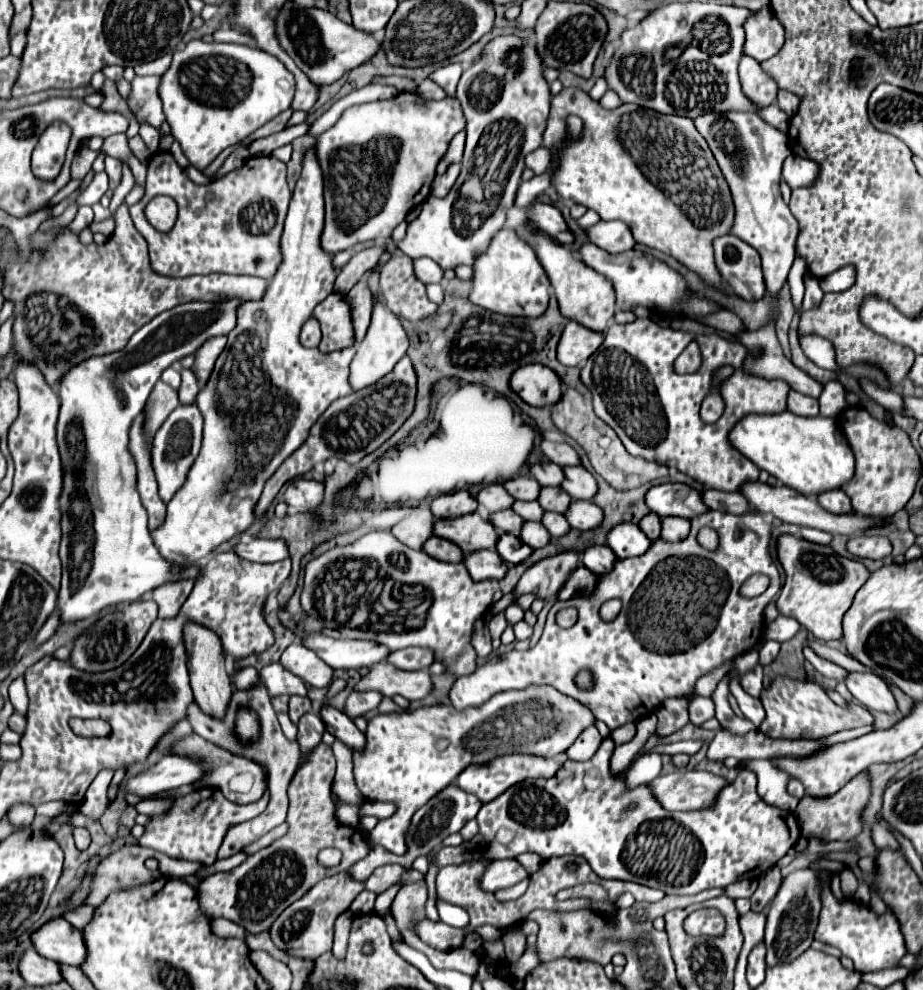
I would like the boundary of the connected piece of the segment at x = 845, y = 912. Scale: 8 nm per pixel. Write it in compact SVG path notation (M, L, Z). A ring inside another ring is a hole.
M823 872L821 876L825 880L823 910L821 910L815 938L825 944L837 946L845 956L849 956L855 962L857 972L877 972L883 968L895 968L897 962L907 954L899 922L889 912L879 918L869 908L859 908L853 900L837 902L835 896L831 894L827 872Z

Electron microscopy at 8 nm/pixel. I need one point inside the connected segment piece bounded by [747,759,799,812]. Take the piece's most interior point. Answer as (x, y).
(771, 784)

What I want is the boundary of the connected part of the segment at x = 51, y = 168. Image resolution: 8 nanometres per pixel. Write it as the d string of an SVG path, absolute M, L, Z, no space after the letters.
M53 122L41 134L33 154L31 168L39 179L50 181L59 174L71 138L71 128L65 122Z

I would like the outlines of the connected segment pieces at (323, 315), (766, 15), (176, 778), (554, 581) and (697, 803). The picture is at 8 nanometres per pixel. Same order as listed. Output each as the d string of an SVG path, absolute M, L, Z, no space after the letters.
M329 294L321 304L317 304L313 316L319 320L323 330L323 340L319 344L321 352L335 352L355 344L351 308L343 294Z
M765 4L761 10L751 14L745 20L745 46L743 54L765 62L775 56L785 42L785 28L775 18L771 4Z
M165 756L149 770L137 776L125 778L117 786L117 790L143 798L143 796L153 796L185 784L193 784L195 780L199 780L199 774L203 774L199 762L189 758L179 758L179 756Z
M565 550L557 556L551 558L543 558L539 562L535 562L519 580L517 588L511 594L505 594L499 602L493 604L493 614L505 610L509 604L513 604L513 598L519 598L521 594L529 594L533 592L539 598L549 598L555 596L559 592L559 586L563 586L567 574L571 574L571 570L575 570L575 566L579 564L579 550Z
M675 770L649 782L655 800L669 812L687 812L711 806L715 790L721 790L723 786L727 786L727 782L721 776L697 770Z

